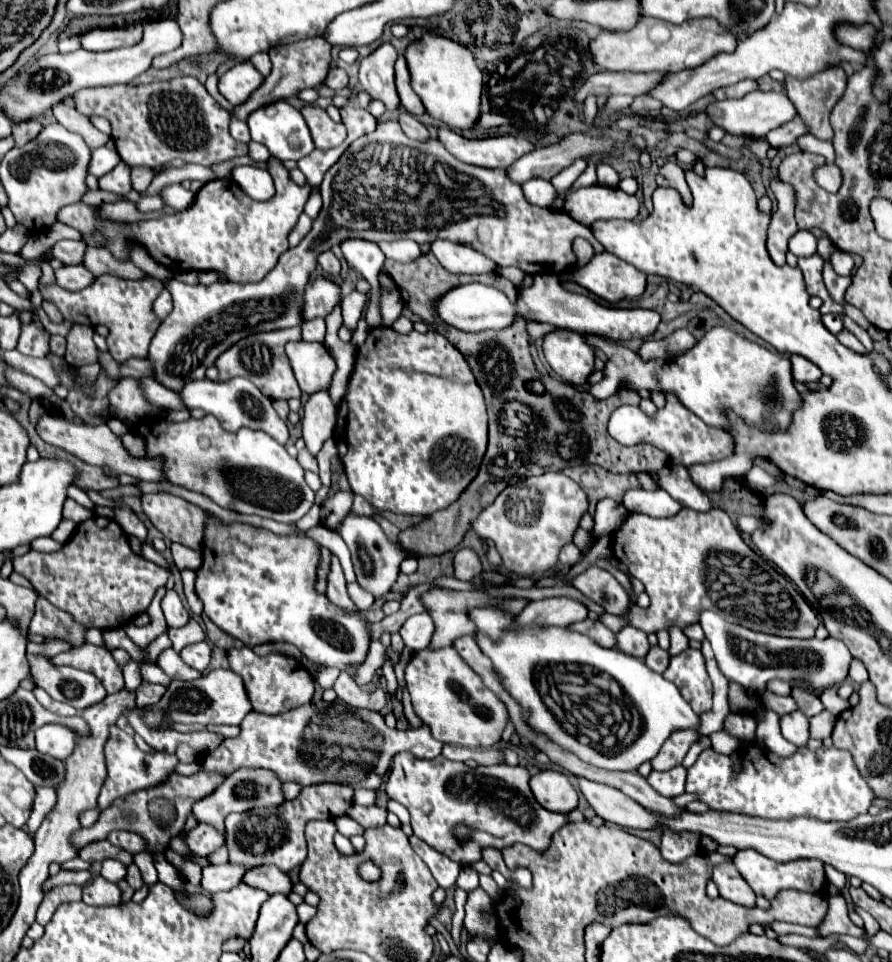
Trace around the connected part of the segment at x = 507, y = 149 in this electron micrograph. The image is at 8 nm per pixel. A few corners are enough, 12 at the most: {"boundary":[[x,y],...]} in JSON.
{"boundary":[[446,126],[438,140],[452,156],[484,168],[512,166],[534,150],[520,136],[468,140]]}

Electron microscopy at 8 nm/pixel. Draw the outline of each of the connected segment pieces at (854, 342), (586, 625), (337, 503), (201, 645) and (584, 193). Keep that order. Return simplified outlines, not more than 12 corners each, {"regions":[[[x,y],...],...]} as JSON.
{"regions":[[[850,331],[836,335],[839,342],[859,354],[866,353],[862,343]],[[582,620],[568,630],[592,638],[602,648],[614,646],[614,632],[600,620]],[[336,492],[322,504],[322,526],[334,528],[352,508],[354,494]],[[196,642],[180,650],[180,658],[204,672],[210,662],[206,642]],[[610,186],[568,194],[566,212],[590,227],[596,220],[634,220],[636,196]]]}

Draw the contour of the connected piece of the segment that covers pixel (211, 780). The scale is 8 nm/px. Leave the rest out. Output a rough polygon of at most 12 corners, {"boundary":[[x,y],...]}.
{"boundary":[[172,774],[164,786],[118,798],[76,846],[136,830],[148,852],[168,848],[192,806],[224,774]]}

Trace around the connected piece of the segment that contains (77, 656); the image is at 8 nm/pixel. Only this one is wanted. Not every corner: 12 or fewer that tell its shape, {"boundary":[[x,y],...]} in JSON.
{"boundary":[[84,644],[50,662],[92,672],[108,694],[122,690],[110,650]]}

